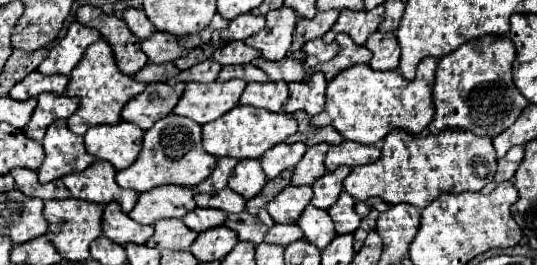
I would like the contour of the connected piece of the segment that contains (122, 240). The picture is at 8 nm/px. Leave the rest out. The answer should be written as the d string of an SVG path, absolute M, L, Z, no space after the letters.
M116 202L106 204L104 218L102 218L102 230L110 240L114 240L122 246L128 242L144 244L154 234L152 226L142 226L142 224L134 222L128 214L124 214L120 210L120 206Z

